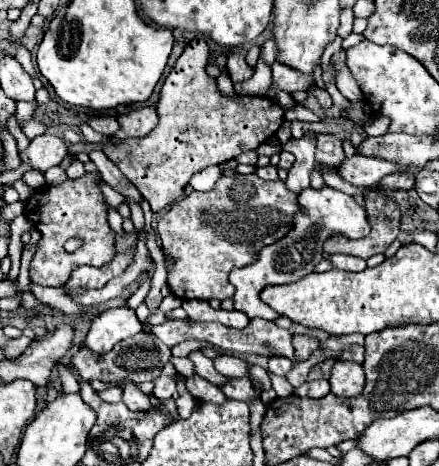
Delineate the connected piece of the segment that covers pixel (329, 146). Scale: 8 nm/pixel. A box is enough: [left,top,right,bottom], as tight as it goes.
[316,135,344,165]

